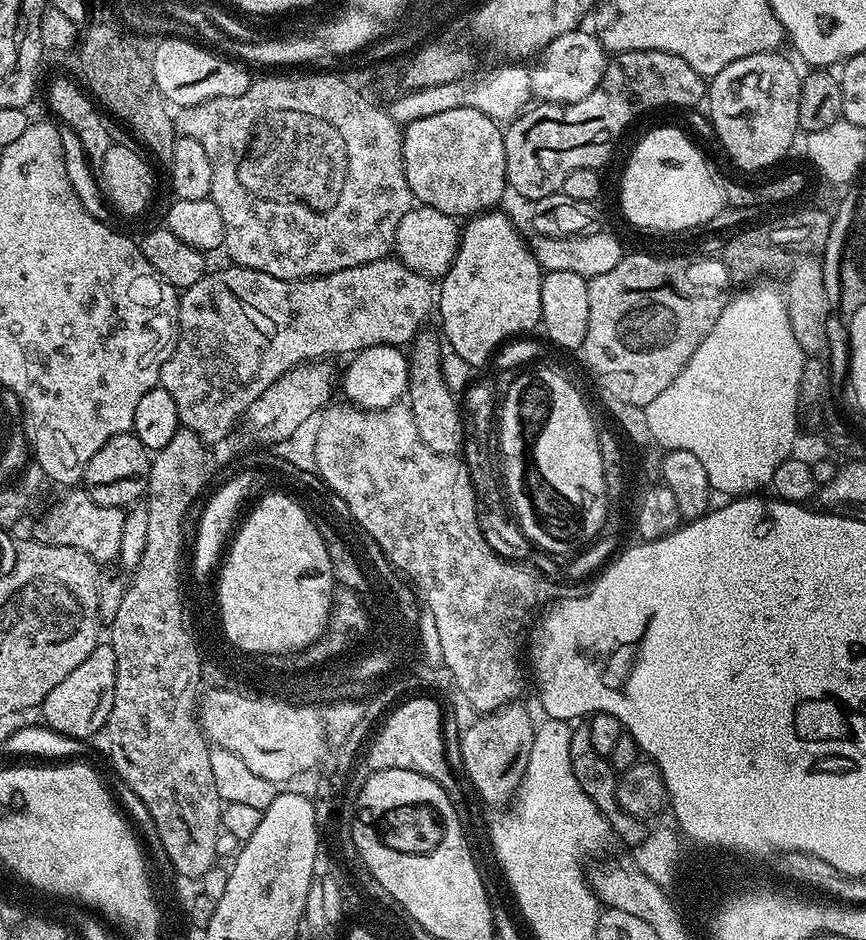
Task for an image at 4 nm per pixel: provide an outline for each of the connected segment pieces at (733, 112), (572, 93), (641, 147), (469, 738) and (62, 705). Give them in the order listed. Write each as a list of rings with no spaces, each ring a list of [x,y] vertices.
[[[773,51],[739,58],[711,77],[707,85],[708,116],[733,164],[752,169],[779,164],[791,150],[796,132],[801,131],[798,102],[802,76],[786,57],[780,55],[779,51]]]
[[[584,28],[567,31],[552,39],[539,53],[536,67],[529,69],[532,96],[541,103],[573,104],[597,88],[608,65],[608,53],[595,33]]]
[[[652,128],[632,148],[624,177],[620,180],[620,208],[627,222],[645,224],[657,234],[699,229],[725,208],[721,181],[712,177],[708,160],[696,149],[696,144],[680,128]]]
[[[513,702],[504,707],[485,712],[475,717],[472,725],[465,727],[460,734],[461,762],[459,767],[468,775],[472,788],[488,804],[504,804],[515,797],[526,770],[526,762],[530,758],[532,743],[536,737],[537,725],[532,724],[532,716],[523,708],[523,703]]]
[[[97,643],[95,650],[81,662],[75,670],[70,670],[50,694],[46,694],[42,705],[43,723],[58,734],[72,736],[76,740],[87,741],[96,731],[103,729],[110,718],[114,706],[114,678],[116,677],[116,659],[111,643]]]

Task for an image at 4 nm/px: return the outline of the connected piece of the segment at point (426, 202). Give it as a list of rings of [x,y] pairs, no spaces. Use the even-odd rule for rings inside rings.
[[[455,108],[403,125],[402,135],[406,182],[423,207],[471,218],[499,205],[508,188],[508,175],[504,134],[497,121],[473,108]]]

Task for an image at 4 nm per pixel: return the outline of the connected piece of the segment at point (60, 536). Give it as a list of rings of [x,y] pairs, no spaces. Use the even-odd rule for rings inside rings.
[[[80,490],[65,491],[68,493],[61,500],[56,500],[49,506],[48,513],[36,524],[35,539],[42,544],[70,546],[74,550],[82,550],[90,554],[100,566],[104,566],[107,560],[115,561],[120,554],[125,509],[97,504],[87,491],[76,491]]]

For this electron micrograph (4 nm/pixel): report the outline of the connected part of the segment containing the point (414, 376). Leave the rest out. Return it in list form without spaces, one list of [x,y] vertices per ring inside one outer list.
[[[421,330],[410,345],[408,357],[408,391],[406,403],[414,414],[414,426],[432,452],[443,456],[457,455],[464,447],[464,418],[457,397],[444,380],[441,341],[429,330]]]

